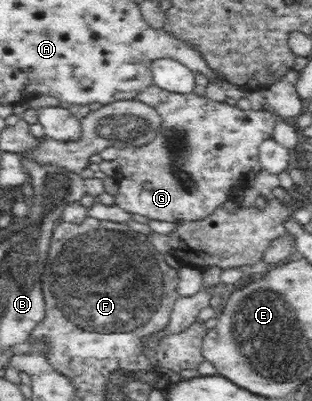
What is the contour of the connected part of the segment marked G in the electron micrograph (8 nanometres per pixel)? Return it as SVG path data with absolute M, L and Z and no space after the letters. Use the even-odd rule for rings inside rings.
M153 84L138 92L132 100L154 108L160 116L160 125L151 143L140 147L126 145L119 149L116 160L120 168L114 176L119 189L114 198L117 206L131 214L147 216L150 220L205 220L228 200L231 191L247 186L247 173L259 168L258 152L261 143L272 139L275 126L285 119L281 118L281 115L277 116L275 112L271 113L267 108L241 110L236 106L213 101L194 93L182 95L164 91Z

